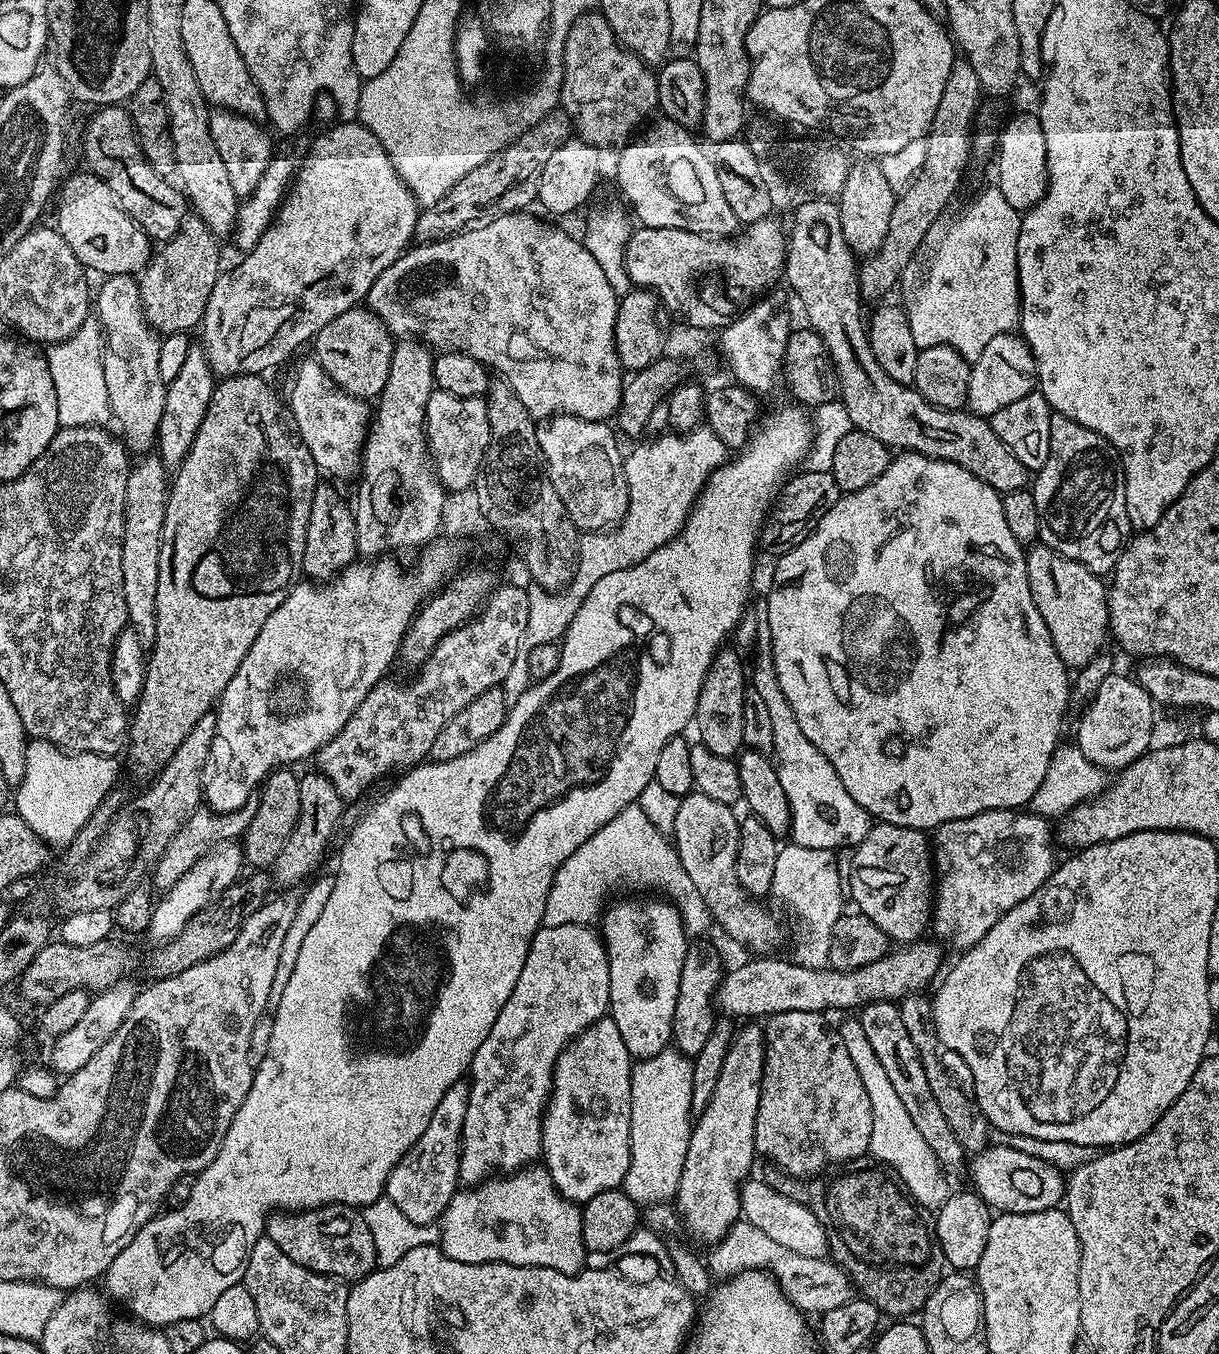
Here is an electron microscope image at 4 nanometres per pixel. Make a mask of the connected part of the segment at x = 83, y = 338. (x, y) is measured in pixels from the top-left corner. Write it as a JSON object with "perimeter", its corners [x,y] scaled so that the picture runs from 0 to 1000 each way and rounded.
{"perimeter":[[[78,235],[69,237],[57,251],[42,255],[38,260],[41,279],[44,279],[44,291],[48,291],[48,312],[50,316],[80,316],[92,310],[90,291],[87,291],[87,276],[84,273],[85,251],[82,248],[82,238]]]}

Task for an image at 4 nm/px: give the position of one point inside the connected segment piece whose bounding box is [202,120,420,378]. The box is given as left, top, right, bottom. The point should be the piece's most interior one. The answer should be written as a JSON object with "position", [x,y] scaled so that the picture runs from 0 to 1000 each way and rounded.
{"position":[285,160]}

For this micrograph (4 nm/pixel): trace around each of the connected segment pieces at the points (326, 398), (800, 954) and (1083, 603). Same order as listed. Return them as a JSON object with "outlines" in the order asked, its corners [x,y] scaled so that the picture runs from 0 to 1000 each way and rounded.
{"outlines":[[[[258,264],[249,266],[243,272],[243,278],[240,281],[240,290],[235,292],[235,298],[238,302],[238,310],[241,314],[241,318],[246,323],[251,332],[254,332],[254,338],[258,338],[260,346],[263,349],[270,349],[272,352],[291,352],[295,348],[297,339],[297,329],[300,324],[300,320],[304,315],[304,301],[295,292],[288,292],[286,290],[281,290],[276,286],[276,283],[264,273],[264,270]]],[[[646,622],[641,624],[635,638],[632,661],[637,662],[648,671],[658,685],[651,693],[648,706],[651,710],[661,715],[680,714],[683,687],[685,681],[692,676],[694,669],[691,663],[692,648],[686,632],[684,628],[669,627]]],[[[852,400],[842,405],[842,427],[845,430],[845,442],[848,442],[848,448],[852,448],[852,453],[855,453],[861,465],[868,486],[877,495],[890,493],[906,481],[906,475],[911,473],[906,429],[888,415],[863,408],[861,403]]]]}

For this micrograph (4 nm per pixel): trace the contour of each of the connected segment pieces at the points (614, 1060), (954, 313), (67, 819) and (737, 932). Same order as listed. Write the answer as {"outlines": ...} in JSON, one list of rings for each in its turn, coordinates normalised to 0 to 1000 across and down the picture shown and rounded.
{"outlines":[[[[499,749],[483,757],[477,765],[473,765],[466,773],[461,775],[459,781],[456,783],[456,787],[453,790],[453,807],[450,809],[450,815],[446,818],[443,850],[445,862],[449,863],[458,882],[461,882],[461,885],[468,886],[471,889],[477,891],[482,886],[487,885],[487,882],[494,882],[494,879],[509,877],[512,874],[517,861],[517,798],[519,785],[520,781],[514,775],[514,770],[510,770],[510,764],[507,764],[507,758]]],[[[811,137],[807,139],[788,157],[784,157],[781,160],[779,159],[774,164],[769,164],[767,167],[761,171],[761,175],[758,177],[757,182],[762,183],[765,187],[761,189],[761,202],[742,217],[741,224],[743,225],[745,237],[747,238],[747,247],[750,247],[750,253],[755,257],[762,257],[763,256],[779,256],[789,261],[795,267],[802,264],[806,258],[815,250],[819,250],[819,247],[826,245],[833,246],[837,238],[837,212],[835,211],[835,173],[837,172],[838,157],[825,146],[822,146],[820,139]]],[[[24,546],[21,554],[21,572],[12,583],[12,602],[16,603],[40,625],[54,625],[62,618],[64,613],[77,601],[77,598],[89,585],[95,576],[95,564],[91,558],[73,555],[54,555],[41,548]]],[[[568,583],[558,589],[550,617],[563,645],[566,645],[573,660],[576,660],[576,666],[579,666],[589,685],[591,682],[591,687],[609,699],[614,700],[614,704],[630,705],[634,702],[633,696],[640,691],[640,682],[633,677],[632,672],[626,671],[620,665],[623,664],[611,659],[605,651],[604,631],[607,606],[600,600],[603,599],[598,595],[586,592],[586,589],[579,589],[579,586]]]]}

